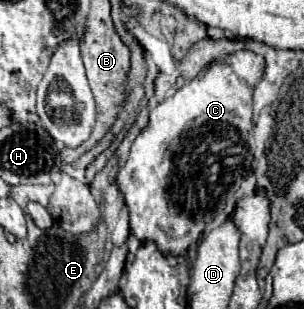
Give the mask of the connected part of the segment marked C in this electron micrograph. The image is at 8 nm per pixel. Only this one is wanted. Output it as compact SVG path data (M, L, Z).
M238 50L226 58L212 62L190 84L184 84L176 94L150 110L148 126L136 136L124 168L118 172L118 188L130 208L130 230L140 240L154 240L162 252L186 254L188 246L200 238L226 200L232 198L250 166L254 136L252 136L252 92L264 74L264 58Z

